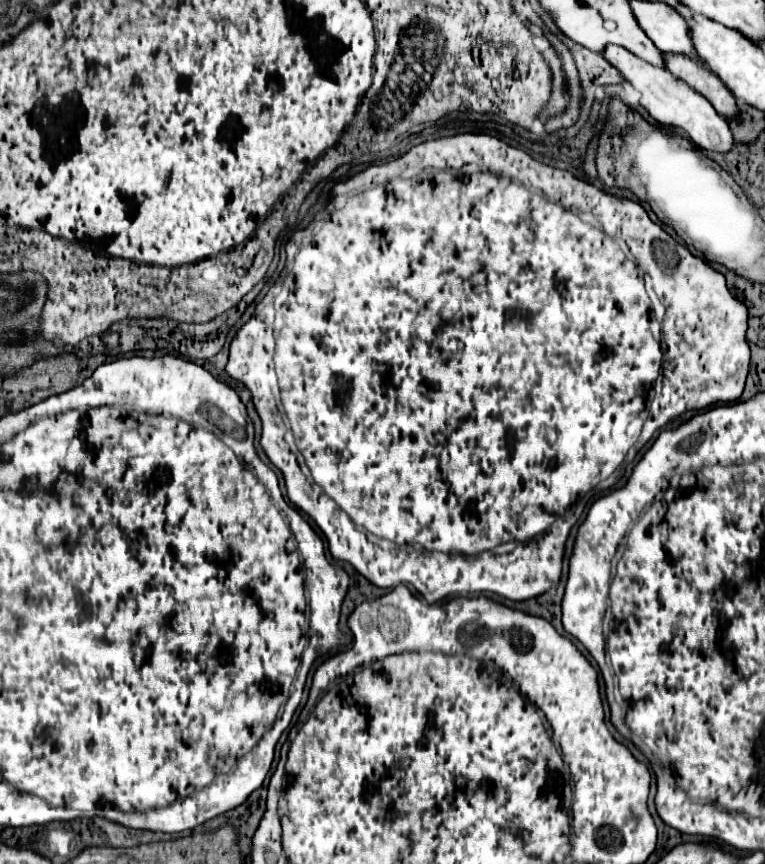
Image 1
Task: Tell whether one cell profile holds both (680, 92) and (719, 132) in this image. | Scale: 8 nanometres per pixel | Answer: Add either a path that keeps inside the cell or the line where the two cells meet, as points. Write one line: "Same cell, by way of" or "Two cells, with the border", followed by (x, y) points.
Same cell, by way of (699, 117)

